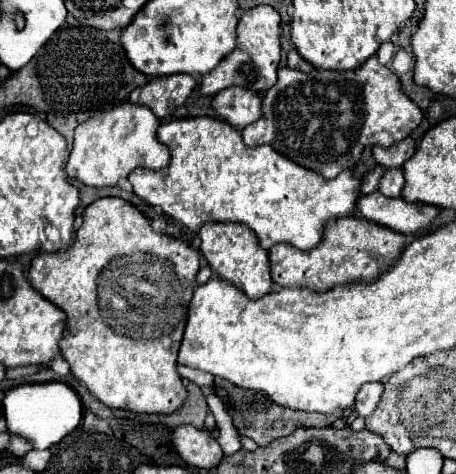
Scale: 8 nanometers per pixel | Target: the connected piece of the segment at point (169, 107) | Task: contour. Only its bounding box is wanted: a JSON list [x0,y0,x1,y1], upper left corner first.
[129,73,195,119]

